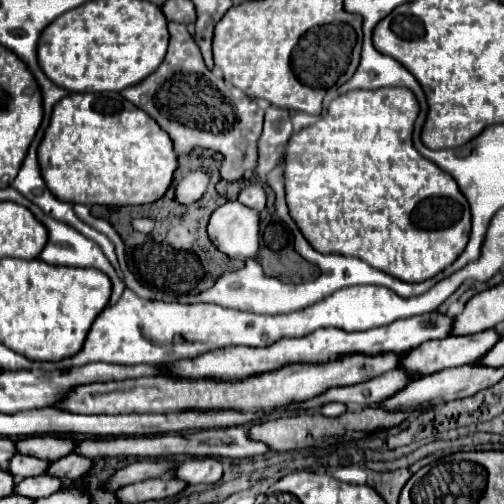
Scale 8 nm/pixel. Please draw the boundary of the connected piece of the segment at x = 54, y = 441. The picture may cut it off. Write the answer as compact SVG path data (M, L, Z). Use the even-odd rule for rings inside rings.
M26 436L26 438L16 440L20 454L36 456L36 458L42 458L48 462L54 462L54 460L74 452L76 444L78 442L68 436Z

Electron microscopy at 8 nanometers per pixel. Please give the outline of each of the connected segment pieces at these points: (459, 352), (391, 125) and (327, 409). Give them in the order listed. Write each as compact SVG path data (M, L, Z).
M488 328L488 332L478 332L476 336L446 336L442 340L428 340L428 344L420 344L420 348L414 348L412 352L408 352L408 356L404 356L400 366L408 370L410 374L428 376L444 368L472 364L472 360L480 360L480 356L484 356L484 352L488 352L488 348L496 344L498 334L500 334L498 328Z
M350 90L332 100L328 114L320 120L320 115L288 112L294 131L302 130L292 134L286 150L286 200L292 218L318 252L360 258L372 268L404 282L424 282L462 254L470 240L470 206L456 180L414 148L412 132L420 104L412 90Z
M332 402L332 404L324 404L318 412L320 412L322 416L340 416L340 414L344 414L346 410L348 410L348 406L338 404L338 402Z

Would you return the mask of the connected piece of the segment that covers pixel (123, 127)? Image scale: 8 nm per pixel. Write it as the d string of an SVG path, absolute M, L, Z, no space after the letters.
M120 92L68 94L62 98L54 106L52 122L38 146L38 162L46 186L58 200L86 206L136 206L156 202L170 188L178 168L178 156L168 132L164 132L142 108L136 108L132 102L124 100Z

